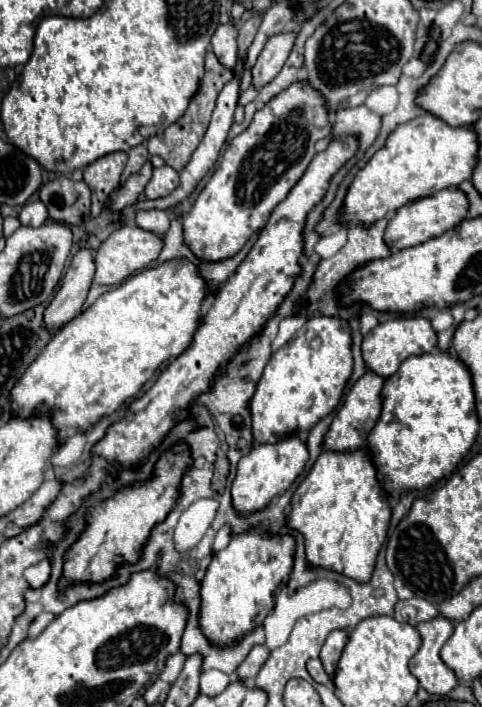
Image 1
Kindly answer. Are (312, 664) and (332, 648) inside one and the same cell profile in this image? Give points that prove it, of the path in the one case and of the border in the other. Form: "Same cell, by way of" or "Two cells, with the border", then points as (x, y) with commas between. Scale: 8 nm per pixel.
Two cells, with the border (319, 658), (321, 660), (321, 663), (323, 664), (323, 667), (325, 668), (325, 671), (332, 678)

